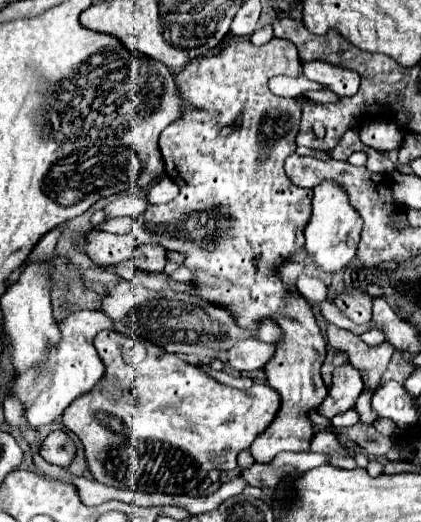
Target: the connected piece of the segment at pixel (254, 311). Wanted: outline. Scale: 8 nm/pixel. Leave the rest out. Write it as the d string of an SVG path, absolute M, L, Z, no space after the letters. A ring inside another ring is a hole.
M272 37L260 47L252 45L250 39L230 41L222 51L190 61L174 77L178 97L182 99L180 117L160 133L158 141L166 173L180 189L178 197L166 205L148 207L138 219L134 219L132 231L126 235L90 231L84 239L84 251L102 269L130 259L132 249L140 243L160 245L166 251L178 251L184 255L184 265L192 271L192 295L232 313L242 329L258 329L262 319L272 319L280 325L282 341L276 343L274 357L264 365L264 373L268 375L268 385L280 393L282 405L266 433L262 433L262 437L258 437L258 441L250 447L250 455L256 463L270 463L282 451L310 451L310 441L316 435L310 413L318 411L322 399L328 395L320 375L326 359L326 341L308 301L298 291L288 291L280 275L282 265L292 261L304 247L302 229L312 213L312 189L296 187L284 173L284 159L296 151L294 137L302 111L294 99L270 93L268 79L272 75L302 75L298 51L286 39ZM223 127L236 129L230 135L220 135Z

